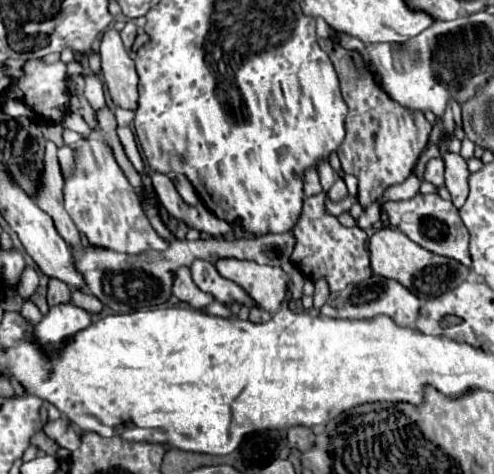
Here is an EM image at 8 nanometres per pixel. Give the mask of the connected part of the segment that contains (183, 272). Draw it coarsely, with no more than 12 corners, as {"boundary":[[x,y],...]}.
{"boundary":[[188,266],[176,270],[172,294],[194,310],[214,300],[194,284]]}

